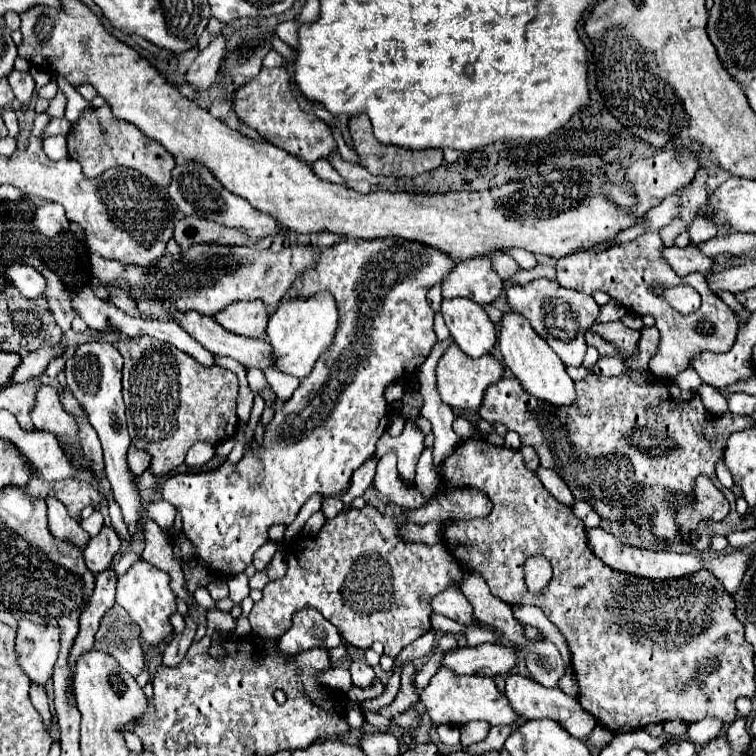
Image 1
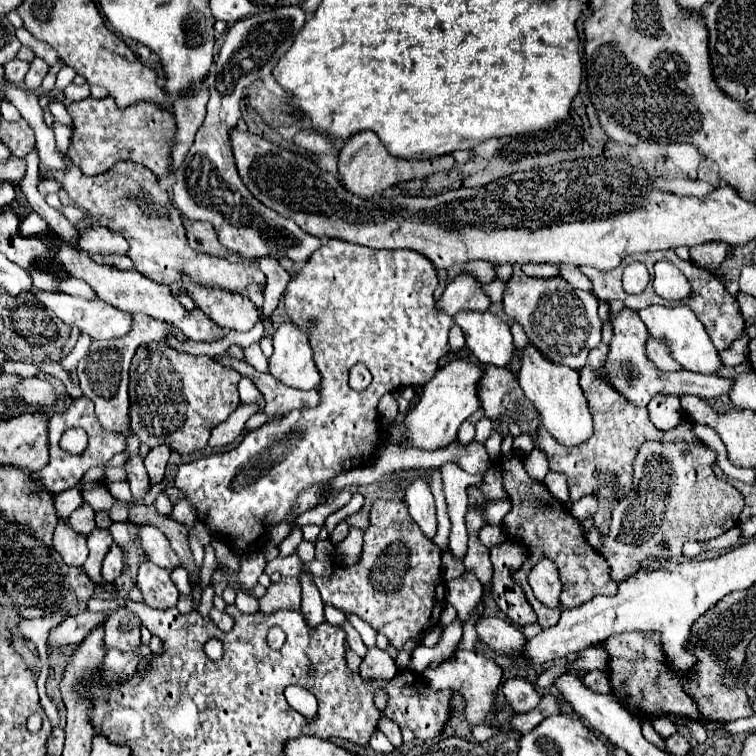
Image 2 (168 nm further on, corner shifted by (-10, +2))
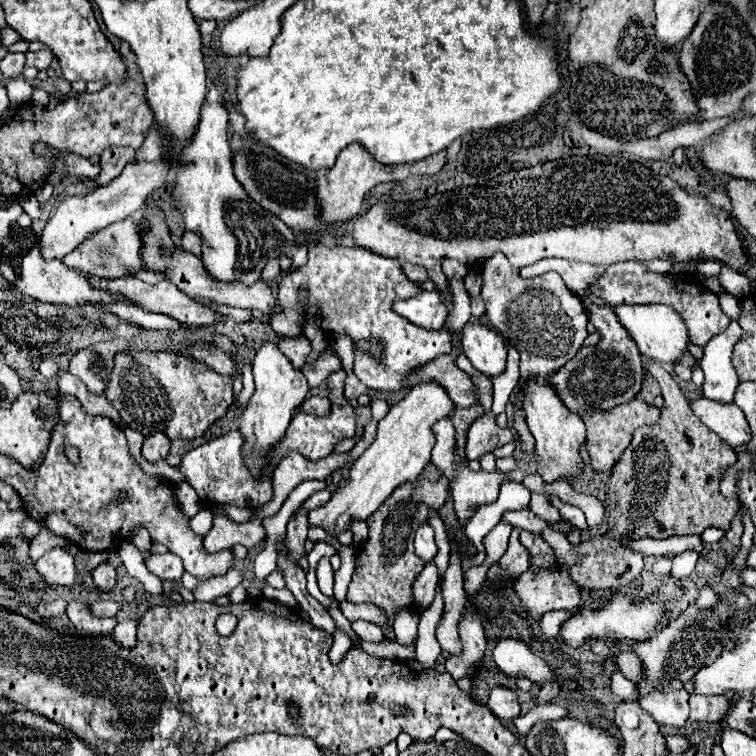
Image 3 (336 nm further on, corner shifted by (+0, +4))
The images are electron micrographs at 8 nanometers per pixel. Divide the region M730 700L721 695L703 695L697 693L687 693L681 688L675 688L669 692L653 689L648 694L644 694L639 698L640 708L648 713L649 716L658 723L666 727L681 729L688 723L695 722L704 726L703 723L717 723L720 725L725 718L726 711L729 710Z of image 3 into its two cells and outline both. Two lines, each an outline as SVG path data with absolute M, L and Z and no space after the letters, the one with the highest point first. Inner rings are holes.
M681 688L669 692L653 689L639 698L639 706L658 725L681 731L690 723L689 693Z
M689 694L690 723L695 722L704 726L703 723L717 723L720 725L729 710L730 700L721 695Z

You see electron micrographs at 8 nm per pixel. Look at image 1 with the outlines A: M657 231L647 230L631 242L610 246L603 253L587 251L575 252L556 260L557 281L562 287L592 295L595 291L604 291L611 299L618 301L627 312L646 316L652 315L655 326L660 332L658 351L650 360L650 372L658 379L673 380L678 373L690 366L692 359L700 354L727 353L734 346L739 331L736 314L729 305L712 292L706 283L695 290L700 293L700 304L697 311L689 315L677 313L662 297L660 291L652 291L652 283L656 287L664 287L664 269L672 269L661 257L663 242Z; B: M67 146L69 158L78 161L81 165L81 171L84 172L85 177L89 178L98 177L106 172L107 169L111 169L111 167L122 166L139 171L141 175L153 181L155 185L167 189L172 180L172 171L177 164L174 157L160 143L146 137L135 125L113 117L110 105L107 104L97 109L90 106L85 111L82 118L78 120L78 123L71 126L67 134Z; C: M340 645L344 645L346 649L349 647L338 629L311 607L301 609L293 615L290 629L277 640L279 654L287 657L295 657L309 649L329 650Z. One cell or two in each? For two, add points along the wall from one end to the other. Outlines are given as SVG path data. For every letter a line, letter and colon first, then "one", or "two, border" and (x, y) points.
A: one
B: one
C: one

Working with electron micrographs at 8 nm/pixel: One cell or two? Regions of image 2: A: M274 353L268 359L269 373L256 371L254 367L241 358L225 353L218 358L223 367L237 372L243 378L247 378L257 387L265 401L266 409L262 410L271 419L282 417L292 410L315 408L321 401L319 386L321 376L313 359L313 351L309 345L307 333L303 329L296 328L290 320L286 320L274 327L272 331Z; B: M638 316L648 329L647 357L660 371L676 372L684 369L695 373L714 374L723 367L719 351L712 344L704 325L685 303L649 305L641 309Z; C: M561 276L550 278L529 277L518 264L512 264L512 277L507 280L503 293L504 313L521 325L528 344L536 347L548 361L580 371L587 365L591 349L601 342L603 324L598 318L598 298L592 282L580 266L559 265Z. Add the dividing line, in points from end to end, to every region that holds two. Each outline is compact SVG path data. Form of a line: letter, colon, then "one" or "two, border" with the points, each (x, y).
A: two, border (269, 371), (277, 380), (289, 387), (304, 391), (312, 388), (317, 389)
B: two, border (649, 338), (659, 339), (664, 344), (668, 354), (682, 368)
C: two, border (560, 276), (574, 288), (593, 294)

